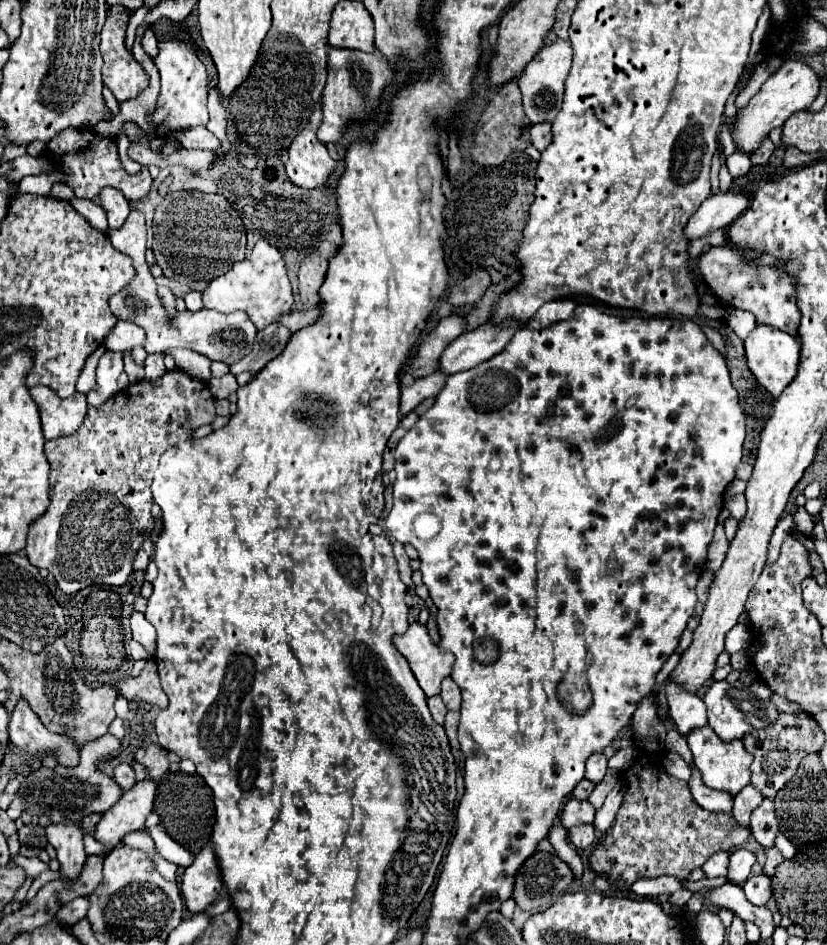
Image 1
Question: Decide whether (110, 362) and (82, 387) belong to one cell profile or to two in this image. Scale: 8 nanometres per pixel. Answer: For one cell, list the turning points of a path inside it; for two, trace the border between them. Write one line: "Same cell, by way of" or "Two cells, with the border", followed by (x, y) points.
Two cells, with the border (86, 397), (88, 397), (90, 391), (98, 388), (96, 369), (101, 356), (103, 356), (106, 350)

